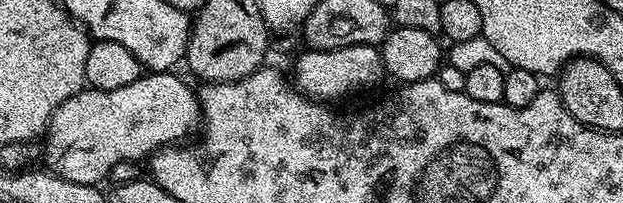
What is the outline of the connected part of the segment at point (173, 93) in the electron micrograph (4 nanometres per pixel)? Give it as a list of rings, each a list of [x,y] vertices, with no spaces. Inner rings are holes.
[[[150,72],[141,78],[124,84],[115,90],[83,88],[76,96],[68,96],[50,118],[50,125],[44,135],[46,141],[46,162],[50,173],[59,174],[64,180],[98,186],[109,179],[112,167],[124,160],[141,163],[163,146],[181,143],[190,133],[199,129],[202,122],[202,108],[195,87],[181,82],[174,72]]]

